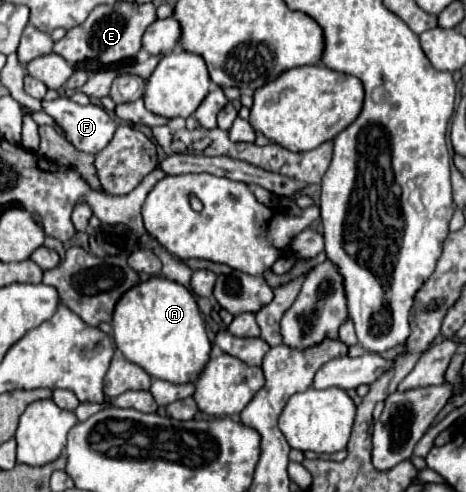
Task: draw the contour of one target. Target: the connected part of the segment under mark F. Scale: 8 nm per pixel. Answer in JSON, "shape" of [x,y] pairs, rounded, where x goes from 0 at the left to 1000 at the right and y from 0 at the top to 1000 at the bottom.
{"shape":[[[124,197],[116,205],[90,205],[90,226],[137,266],[146,291],[176,311],[215,311],[249,266],[249,250],[215,213],[193,209],[176,217],[146,197]]]}

